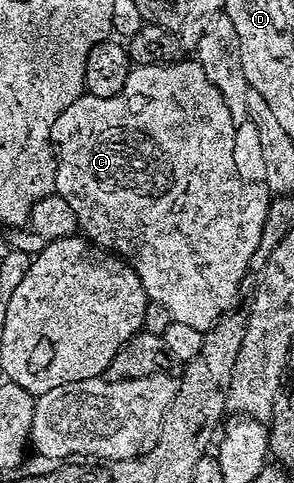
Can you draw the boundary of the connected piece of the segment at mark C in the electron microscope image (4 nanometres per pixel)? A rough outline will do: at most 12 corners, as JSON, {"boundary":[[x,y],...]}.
{"boundary":[[197,59],[50,121],[54,192],[208,330],[263,247]]}

